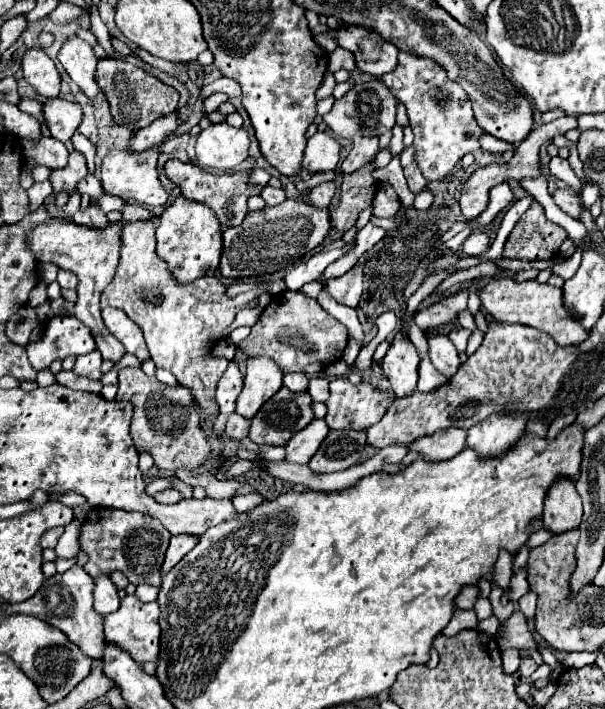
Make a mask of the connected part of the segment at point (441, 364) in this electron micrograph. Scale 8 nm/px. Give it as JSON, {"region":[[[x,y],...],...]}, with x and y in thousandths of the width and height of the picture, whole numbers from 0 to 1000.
{"region":[[[706,468],[706,485],[709,485],[709,505],[716,516],[736,530],[745,533],[759,519],[759,502],[749,488],[749,482],[726,468]]]}

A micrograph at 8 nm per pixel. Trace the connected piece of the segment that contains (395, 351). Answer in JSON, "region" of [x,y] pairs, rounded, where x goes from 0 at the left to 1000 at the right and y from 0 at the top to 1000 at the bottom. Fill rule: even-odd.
{"region":[[[666,463],[653,468],[653,477],[646,482],[646,491],[640,494],[636,505],[630,508],[633,528],[646,539],[646,550],[653,559],[666,561],[669,556],[679,556],[689,544],[689,519],[693,519],[696,502],[689,491],[679,485],[679,480],[669,474]]]}

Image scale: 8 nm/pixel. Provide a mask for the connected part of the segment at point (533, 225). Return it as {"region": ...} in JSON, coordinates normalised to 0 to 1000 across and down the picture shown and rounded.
{"region":[[[881,285],[841,330],[831,361],[861,367],[914,367],[924,361],[924,347],[934,336],[937,327],[907,313],[898,291]]]}

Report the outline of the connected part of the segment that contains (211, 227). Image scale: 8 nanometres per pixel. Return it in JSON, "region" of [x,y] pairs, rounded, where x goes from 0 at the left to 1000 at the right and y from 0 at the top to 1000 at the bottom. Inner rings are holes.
{"region":[[[293,279],[286,291],[273,293],[260,319],[260,358],[266,367],[279,372],[283,386],[293,398],[319,398],[332,389],[352,389],[362,378],[365,361],[365,319],[355,302],[329,285],[306,285],[306,279]]]}

